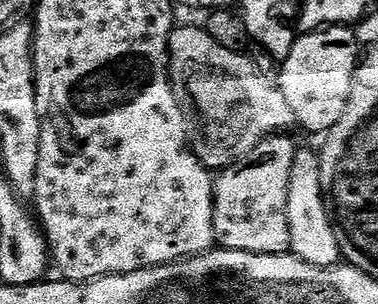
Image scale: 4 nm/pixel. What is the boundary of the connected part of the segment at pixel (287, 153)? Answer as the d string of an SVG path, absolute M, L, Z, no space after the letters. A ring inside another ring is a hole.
M286 134L266 137L252 154L214 176L214 238L222 248L269 256L285 256L290 252L288 178L292 178L296 144L288 137Z

